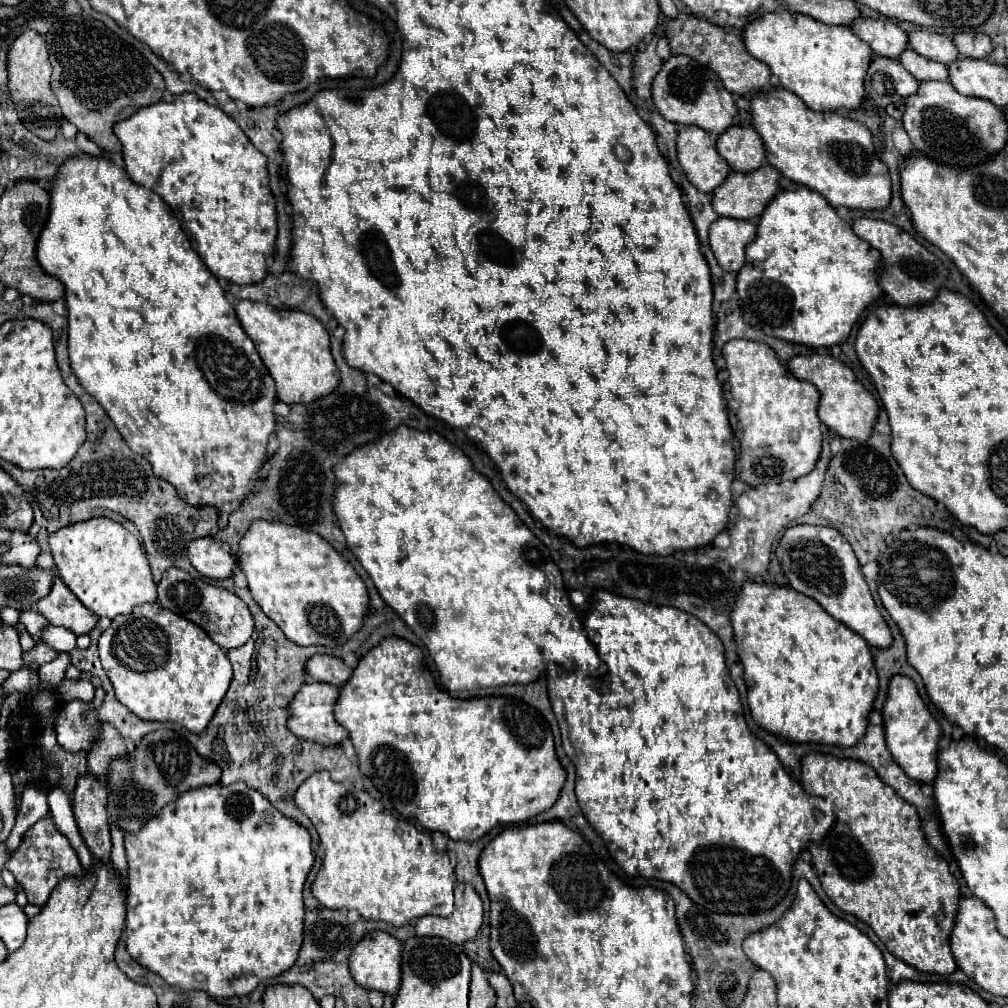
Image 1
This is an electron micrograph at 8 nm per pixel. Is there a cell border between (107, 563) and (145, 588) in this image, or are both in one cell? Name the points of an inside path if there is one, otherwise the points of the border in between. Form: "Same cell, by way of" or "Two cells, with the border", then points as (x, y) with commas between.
Same cell, by way of (118, 572), (119, 589)

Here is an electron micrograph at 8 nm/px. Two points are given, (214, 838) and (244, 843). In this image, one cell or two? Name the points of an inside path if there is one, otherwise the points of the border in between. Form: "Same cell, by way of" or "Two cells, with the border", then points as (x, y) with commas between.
Same cell, by way of (231, 831)

